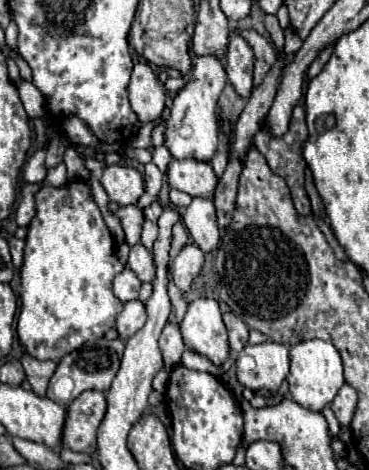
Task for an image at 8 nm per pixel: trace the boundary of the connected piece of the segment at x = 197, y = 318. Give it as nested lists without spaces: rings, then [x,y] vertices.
[[[194,299],[188,305],[180,331],[184,343],[192,351],[208,357],[212,363],[222,365],[230,357],[226,327],[216,299]]]

